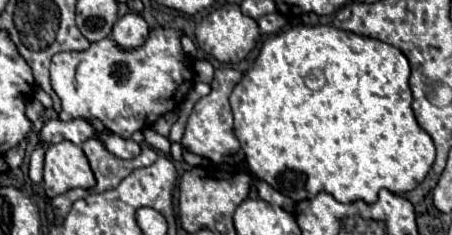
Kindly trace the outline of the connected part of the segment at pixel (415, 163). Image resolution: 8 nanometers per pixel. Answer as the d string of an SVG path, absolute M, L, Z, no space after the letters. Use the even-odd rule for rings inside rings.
M297 21L293 22L285 32L269 36L263 42L261 52L259 52L253 68L247 74L243 74L241 82L231 92L234 133L241 142L241 148L245 152L245 160L247 160L249 170L257 178L265 180L271 188L275 188L277 192L293 198L295 202L315 198L319 192L327 192L343 204L349 204L349 202L355 202L355 200L363 200L367 204L373 204L373 202L377 202L377 194L379 194L381 188L387 188L393 194L405 194L405 192L417 188L417 184L427 176L427 172L433 166L435 146L433 146L431 136L417 124L415 114L411 110L413 96L411 96L411 90L409 90L409 74L411 74L409 62L407 62L407 58L403 56L403 52L399 48L395 48L387 42L367 38L367 36L359 36L359 34L339 30L339 28L333 28L333 26L323 26L323 24L305 26Z

